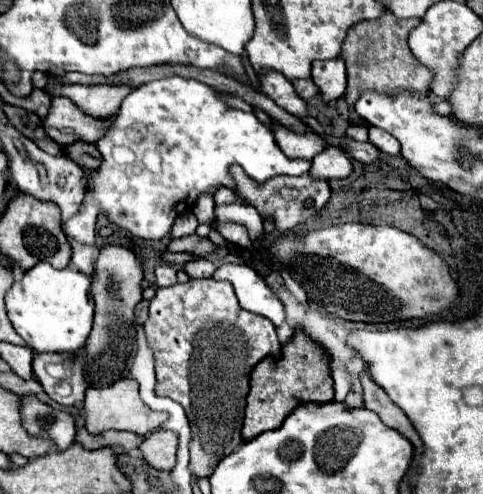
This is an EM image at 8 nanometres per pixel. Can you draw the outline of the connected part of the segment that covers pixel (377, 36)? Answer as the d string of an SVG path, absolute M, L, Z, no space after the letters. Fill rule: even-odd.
M389 9L383 11L379 19L373 21L361 21L353 25L343 41L341 57L347 67L347 93L345 101L349 105L355 105L361 93L375 91L383 95L397 95L403 91L413 91L421 95L429 95L431 83L433 83L433 71L421 61L413 59L413 53L409 49L407 37L409 33L421 23L421 19L399 19L393 17Z

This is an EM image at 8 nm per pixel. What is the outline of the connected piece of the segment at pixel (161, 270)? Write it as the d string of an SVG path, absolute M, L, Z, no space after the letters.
M159 265L155 269L155 277L157 277L157 285L159 287L169 287L169 285L175 285L177 283L177 271L171 267L171 265Z

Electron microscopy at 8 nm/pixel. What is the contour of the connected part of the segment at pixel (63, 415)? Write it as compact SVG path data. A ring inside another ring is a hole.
M21 395L23 429L33 437L53 441L65 451L75 441L75 419L67 411L57 411L33 395Z

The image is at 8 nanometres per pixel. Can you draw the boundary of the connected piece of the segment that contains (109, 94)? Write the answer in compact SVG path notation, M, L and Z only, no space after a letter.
M49 77L47 89L59 89L59 95L69 97L85 115L97 119L113 117L123 97L131 91L129 85L61 85L59 77Z

